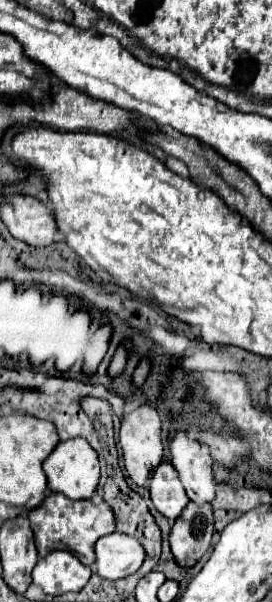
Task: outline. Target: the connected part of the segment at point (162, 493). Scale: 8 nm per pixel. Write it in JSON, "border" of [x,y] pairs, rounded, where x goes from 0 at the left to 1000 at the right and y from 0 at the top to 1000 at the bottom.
{"border":[[[592,769],[570,779],[570,789],[555,792],[555,802],[548,802],[548,816],[555,816],[555,832],[570,846],[599,859],[614,859],[621,869],[636,869],[695,836],[673,816],[673,806],[658,802],[658,792],[643,789],[643,779],[629,776],[629,769]]]}

